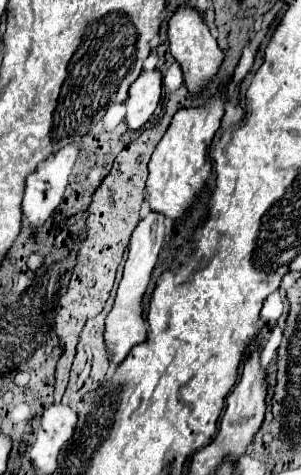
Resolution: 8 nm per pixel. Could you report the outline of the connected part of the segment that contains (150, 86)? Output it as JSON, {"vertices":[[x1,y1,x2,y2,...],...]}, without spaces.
{"vertices":[[161,70,143,72,129,88,129,98,125,100,127,116,125,122,131,130,141,128,149,116,155,112,161,100]]}

